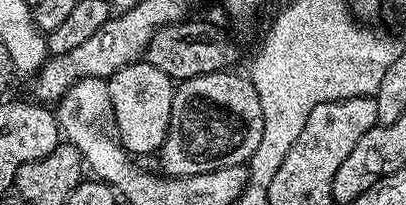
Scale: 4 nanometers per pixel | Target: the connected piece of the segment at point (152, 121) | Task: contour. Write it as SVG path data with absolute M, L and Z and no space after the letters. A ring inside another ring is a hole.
M148 62L129 64L106 80L108 98L112 98L112 110L118 127L118 139L127 152L138 156L157 153L166 140L168 126L172 118L172 98L176 87L164 70L156 70Z

